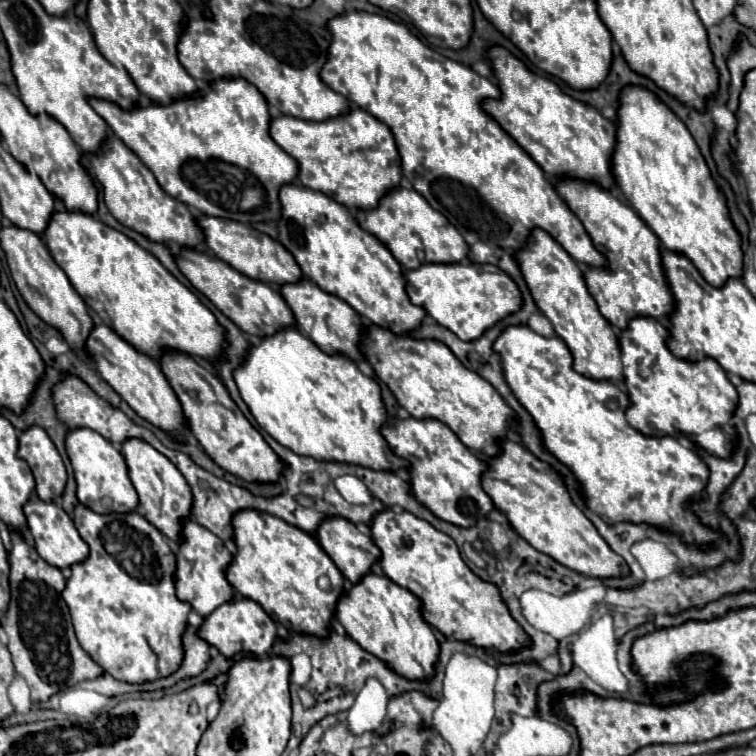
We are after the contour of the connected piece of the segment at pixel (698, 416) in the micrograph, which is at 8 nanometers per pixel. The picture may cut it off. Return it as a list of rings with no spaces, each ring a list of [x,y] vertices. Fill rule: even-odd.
[[[634,317],[618,335],[624,385],[630,397],[628,423],[644,435],[686,435],[716,457],[730,457],[736,441],[736,431],[728,425],[738,403],[734,385],[710,357],[702,361],[674,357],[666,347],[666,339],[666,327],[654,317]]]

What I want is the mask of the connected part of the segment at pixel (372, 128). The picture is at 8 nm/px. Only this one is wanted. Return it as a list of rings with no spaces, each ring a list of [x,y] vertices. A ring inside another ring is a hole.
[[[356,105],[326,121],[304,121],[290,115],[272,117],[270,137],[298,161],[298,179],[304,187],[332,197],[350,211],[376,207],[380,197],[396,187],[402,177],[392,131]]]

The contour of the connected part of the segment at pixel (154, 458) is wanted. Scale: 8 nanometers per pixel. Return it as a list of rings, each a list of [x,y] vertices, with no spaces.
[[[130,437],[122,443],[122,455],[128,465],[130,481],[132,481],[134,489],[138,491],[140,511],[144,513],[144,517],[156,529],[160,529],[168,539],[180,541],[180,529],[182,529],[180,519],[190,515],[192,493],[190,493],[186,479],[178,471],[178,467],[174,467],[174,463],[170,463],[170,459],[166,459],[166,455],[162,455],[160,451],[150,447],[150,443],[146,443],[144,439],[136,439],[136,437]]]

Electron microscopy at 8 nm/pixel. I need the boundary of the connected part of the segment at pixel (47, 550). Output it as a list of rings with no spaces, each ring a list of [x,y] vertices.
[[[32,495],[32,499],[24,505],[24,515],[26,515],[28,529],[34,537],[34,547],[46,563],[64,569],[64,567],[70,567],[70,565],[84,561],[88,557],[88,545],[82,541],[72,519],[66,515],[66,511],[56,501],[46,503],[46,501],[40,501],[38,497]]]

